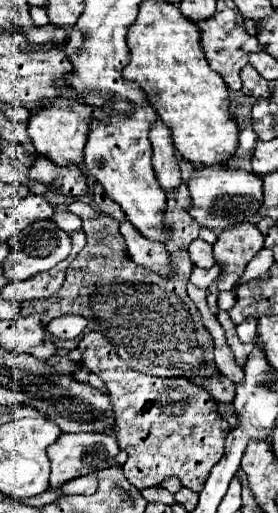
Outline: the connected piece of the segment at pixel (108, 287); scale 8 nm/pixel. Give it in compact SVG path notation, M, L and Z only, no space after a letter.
M182 179L178 193L167 195L164 220L164 230L170 235L166 249L176 273L172 277L160 277L124 257L124 239L118 231L116 219L96 211L92 205L80 201L70 203L68 211L82 219L82 231L88 239L86 247L68 267L62 289L50 299L20 303L20 315L42 315L42 319L50 321L62 315L82 315L88 321L84 333L100 329L116 347L120 359L124 359L134 371L156 377L188 377L208 389L216 401L232 403L236 385L232 381L224 381L220 371L216 371L216 363L212 359L212 337L202 325L200 311L186 293L188 275L194 269L186 249L200 231L200 225L196 225L190 217L190 205L189 189Z

